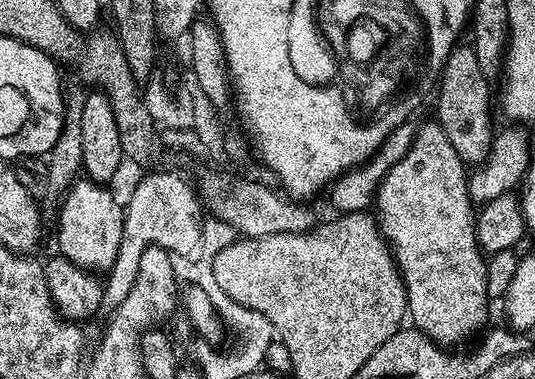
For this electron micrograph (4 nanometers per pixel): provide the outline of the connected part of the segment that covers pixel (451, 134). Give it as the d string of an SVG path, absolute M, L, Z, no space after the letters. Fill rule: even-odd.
M456 45L449 53L439 76L437 90L439 100L435 103L434 118L445 129L445 137L453 149L457 149L464 164L478 165L487 158L491 147L493 126L491 127L491 87L487 74L477 61L475 48L470 45Z

